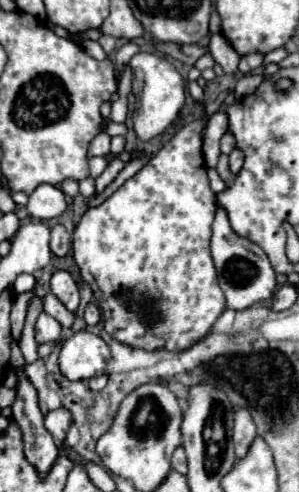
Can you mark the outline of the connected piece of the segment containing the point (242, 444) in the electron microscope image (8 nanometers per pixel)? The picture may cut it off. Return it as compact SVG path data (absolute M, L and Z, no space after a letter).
M238 407L234 413L234 447L236 457L244 457L246 449L256 437L256 425L252 423L252 415L246 407Z

